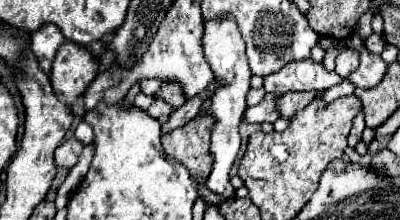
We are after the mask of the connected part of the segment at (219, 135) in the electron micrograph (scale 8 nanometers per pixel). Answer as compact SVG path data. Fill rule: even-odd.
M222 16L222 18L214 18L214 20L204 18L202 50L206 54L206 62L210 62L210 68L212 68L214 76L222 82L222 90L218 90L214 94L212 104L210 104L210 110L216 118L216 124L212 128L212 146L210 146L212 158L214 158L214 168L212 168L212 174L206 182L206 186L214 194L222 196L220 202L226 202L228 198L234 196L234 188L230 184L230 174L228 172L230 172L230 168L234 164L234 158L238 154L238 148L240 148L238 126L240 126L240 118L246 110L246 92L250 90L250 76L252 74L250 74L250 68L248 68L242 34L238 30L238 24L230 16Z

